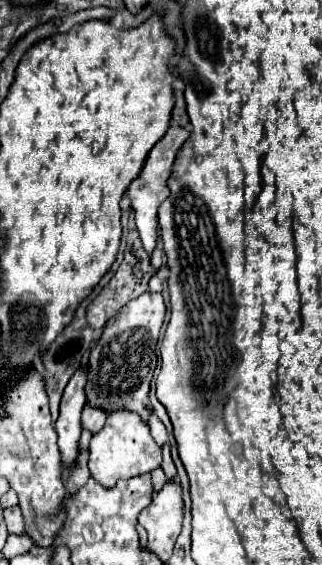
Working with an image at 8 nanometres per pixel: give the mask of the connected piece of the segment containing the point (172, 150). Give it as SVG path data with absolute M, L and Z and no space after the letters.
M171 125L169 131L163 135L161 141L155 143L155 147L149 151L147 159L145 159L145 165L139 173L137 179L131 181L131 185L127 187L125 195L131 199L131 207L133 207L133 213L135 213L135 225L137 225L137 231L139 231L139 237L141 237L141 243L143 243L143 249L147 251L147 255L151 257L155 247L157 247L157 239L159 239L159 223L157 223L157 209L159 205L167 199L169 195L169 187L167 187L167 179L171 177L171 169L173 169L173 163L175 163L175 155L177 155L177 149L185 143L185 139L189 137L189 131L179 127L179 125Z

